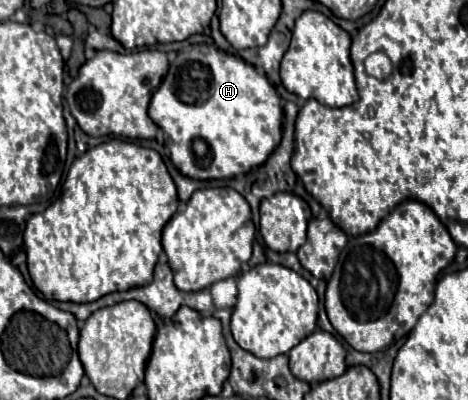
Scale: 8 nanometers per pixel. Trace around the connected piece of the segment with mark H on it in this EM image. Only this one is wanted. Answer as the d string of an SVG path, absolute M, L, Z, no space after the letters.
M197 44L177 54L161 86L153 92L147 114L165 132L165 144L173 164L183 176L195 180L221 180L247 174L261 166L281 142L283 108L275 88L255 66L209 44Z

